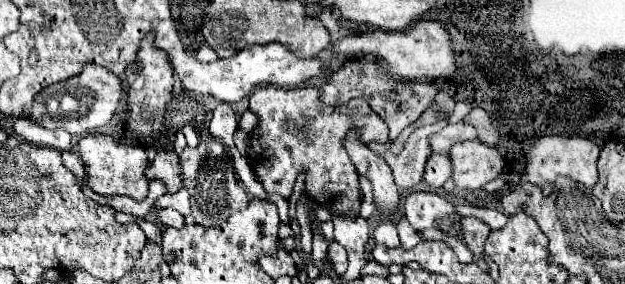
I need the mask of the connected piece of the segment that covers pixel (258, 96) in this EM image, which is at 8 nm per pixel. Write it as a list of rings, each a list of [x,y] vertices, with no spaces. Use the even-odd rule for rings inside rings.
[[[262,86],[250,96],[250,112],[258,116],[258,128],[250,134],[248,162],[256,174],[256,180],[268,194],[280,194],[290,198],[298,174],[306,174],[304,194],[316,204],[324,206],[336,216],[358,218],[362,194],[358,186],[358,174],[344,148],[344,136],[348,130],[356,130],[360,142],[390,142],[386,122],[362,100],[356,98],[348,108],[330,108],[320,102],[316,88],[278,88]],[[288,120],[296,124],[304,138],[288,134]]]

